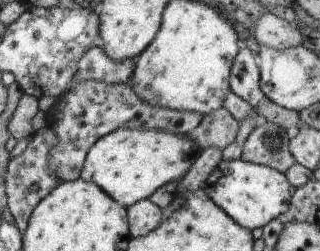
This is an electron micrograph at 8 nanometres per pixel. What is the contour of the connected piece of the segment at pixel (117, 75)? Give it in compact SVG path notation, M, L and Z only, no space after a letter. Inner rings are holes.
M101 46L91 48L88 53L81 58L78 66L78 72L69 84L65 94L61 94L57 99L54 111L60 107L60 102L67 96L69 90L73 90L78 83L84 81L102 81L109 85L127 83L132 79L135 70L135 60L126 59L122 62L114 62L109 59Z

